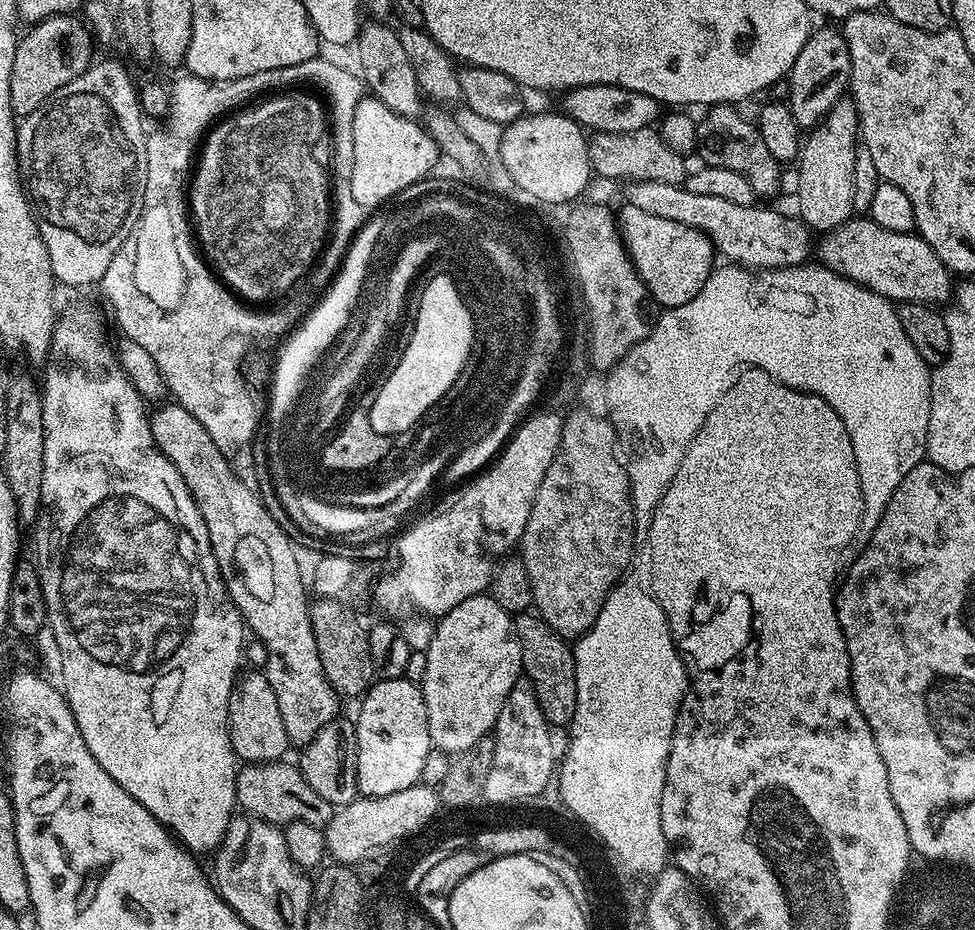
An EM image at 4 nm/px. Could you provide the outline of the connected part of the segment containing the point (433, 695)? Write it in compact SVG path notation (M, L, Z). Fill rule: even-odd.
M484 592L460 602L441 617L437 624L429 644L426 645L426 674L423 675L420 685L426 702L427 726L432 745L453 756L462 750L468 750L493 731L506 695L510 694L523 671L521 644L517 640L511 613Z

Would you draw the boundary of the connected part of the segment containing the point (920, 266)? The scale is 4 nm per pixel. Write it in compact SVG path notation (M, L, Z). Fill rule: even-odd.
M853 218L832 232L823 233L818 240L818 260L825 268L853 280L855 284L874 290L874 294L882 294L887 300L900 304L944 306L951 301L954 291L953 273L949 272L948 267L938 258L938 254L934 254L932 247L920 235L915 231L886 230L871 218Z

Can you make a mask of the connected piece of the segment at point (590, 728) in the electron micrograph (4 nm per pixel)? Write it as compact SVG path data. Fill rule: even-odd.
M655 598L648 600L605 600L602 610L598 614L587 632L575 641L576 653L576 685L578 686L578 706L570 725L572 737L568 740L568 753L563 753L558 764L558 782L560 778L560 796L568 807L571 815L580 813L589 824L599 828L600 837L607 837L609 844L624 856L624 860L638 870L645 872L649 878L655 878L664 871L670 860L670 845L662 834L662 786L666 782L666 762L672 745L672 735L676 729L676 715L680 712L680 702L688 692L690 673L680 655L676 651L676 644L672 641L672 631L668 629L668 619Z

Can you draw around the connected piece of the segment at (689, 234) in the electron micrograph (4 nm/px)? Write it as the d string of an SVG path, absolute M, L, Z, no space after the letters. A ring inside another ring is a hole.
M625 203L623 207L618 212L618 228L632 265L642 278L649 297L657 305L660 303L659 307L664 310L690 302L690 298L702 290L706 278L710 278L714 270L712 239L690 226L682 226L682 222L670 222L670 218L646 214L646 210L638 210L638 206L633 204Z

